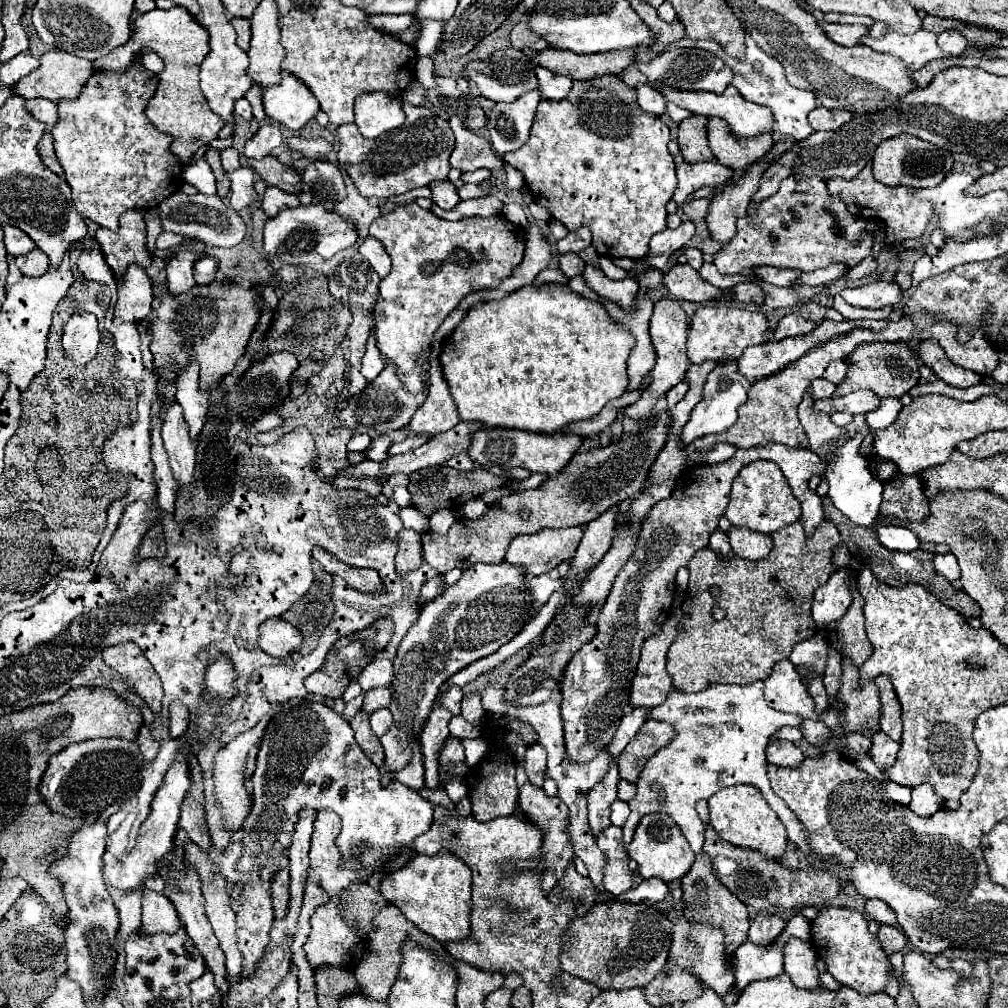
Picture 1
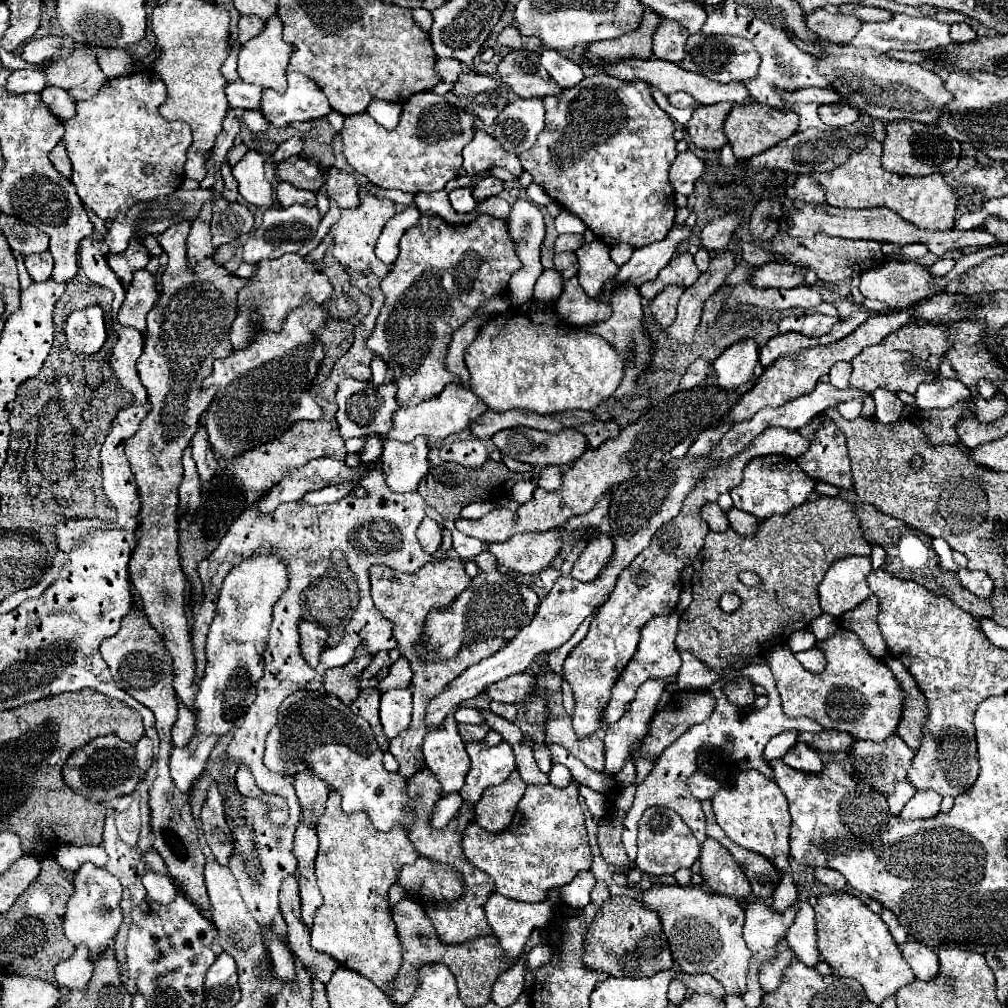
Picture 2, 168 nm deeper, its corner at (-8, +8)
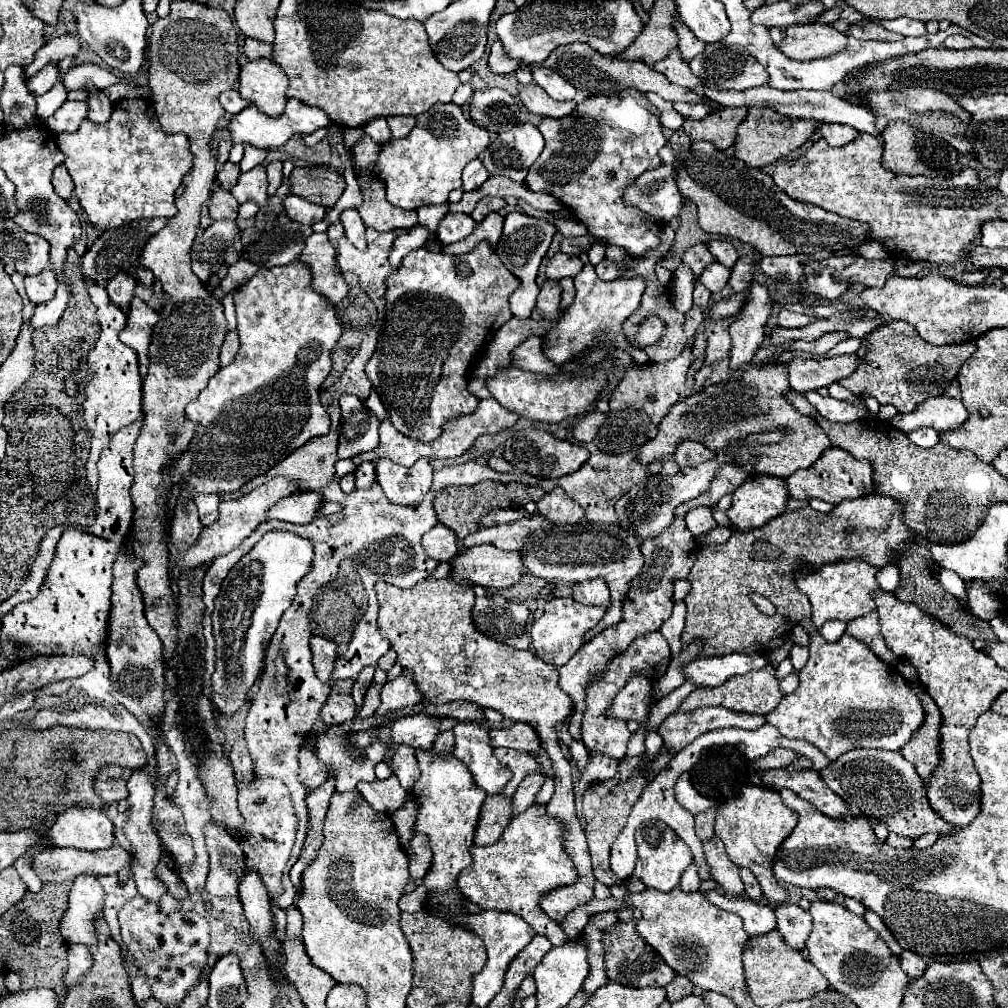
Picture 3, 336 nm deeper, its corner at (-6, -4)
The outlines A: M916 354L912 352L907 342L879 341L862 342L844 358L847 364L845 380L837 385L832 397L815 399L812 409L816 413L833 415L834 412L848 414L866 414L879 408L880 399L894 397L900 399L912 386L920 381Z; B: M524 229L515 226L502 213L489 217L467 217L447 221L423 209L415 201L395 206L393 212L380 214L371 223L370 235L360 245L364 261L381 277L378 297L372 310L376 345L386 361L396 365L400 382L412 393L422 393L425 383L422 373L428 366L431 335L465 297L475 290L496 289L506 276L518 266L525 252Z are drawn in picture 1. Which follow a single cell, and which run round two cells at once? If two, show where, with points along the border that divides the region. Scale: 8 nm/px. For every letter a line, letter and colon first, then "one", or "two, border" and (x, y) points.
A: two, border (832, 397), (845, 395), (859, 388), (867, 388), (880, 398)
B: two, border (369, 235), (373, 235), (380, 242), (391, 261), (391, 268), (381, 278)

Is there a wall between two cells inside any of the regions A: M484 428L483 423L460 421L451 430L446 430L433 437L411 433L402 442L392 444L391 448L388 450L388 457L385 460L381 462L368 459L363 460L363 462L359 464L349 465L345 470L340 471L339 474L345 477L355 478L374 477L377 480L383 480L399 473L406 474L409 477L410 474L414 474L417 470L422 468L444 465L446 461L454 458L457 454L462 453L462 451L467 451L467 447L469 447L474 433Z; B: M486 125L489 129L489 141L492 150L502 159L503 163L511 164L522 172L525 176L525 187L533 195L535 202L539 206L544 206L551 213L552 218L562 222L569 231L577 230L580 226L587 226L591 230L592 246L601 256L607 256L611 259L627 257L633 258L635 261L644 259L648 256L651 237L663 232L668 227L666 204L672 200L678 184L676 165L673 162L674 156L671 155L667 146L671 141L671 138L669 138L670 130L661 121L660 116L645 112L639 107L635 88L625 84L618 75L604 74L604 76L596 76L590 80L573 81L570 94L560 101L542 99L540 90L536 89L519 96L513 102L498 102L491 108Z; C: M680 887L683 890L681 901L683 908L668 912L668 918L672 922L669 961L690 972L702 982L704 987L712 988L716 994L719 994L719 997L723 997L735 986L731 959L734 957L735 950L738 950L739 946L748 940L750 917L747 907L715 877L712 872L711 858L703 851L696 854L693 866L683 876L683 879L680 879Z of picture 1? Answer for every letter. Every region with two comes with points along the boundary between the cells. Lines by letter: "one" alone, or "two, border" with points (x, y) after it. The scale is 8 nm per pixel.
A: two, border (430, 438), (411, 451), (388, 456)
B: two, border (542, 99), (535, 108), (526, 141), (517, 149), (505, 152), (501, 157)
C: two, border (683, 908), (683, 914), (692, 922), (702, 922), (722, 929), (723, 952), (730, 959)

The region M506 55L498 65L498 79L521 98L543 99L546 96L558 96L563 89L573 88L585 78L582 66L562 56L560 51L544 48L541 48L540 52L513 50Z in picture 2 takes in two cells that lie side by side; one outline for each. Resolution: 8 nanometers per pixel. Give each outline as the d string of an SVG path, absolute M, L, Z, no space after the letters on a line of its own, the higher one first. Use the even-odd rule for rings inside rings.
M541 48L539 53L541 66L561 88L573 88L585 78L583 70L581 70L582 66L578 66L578 63L562 56L560 51Z
M513 50L506 55L498 65L498 79L519 97L543 99L563 92L541 66L538 51Z

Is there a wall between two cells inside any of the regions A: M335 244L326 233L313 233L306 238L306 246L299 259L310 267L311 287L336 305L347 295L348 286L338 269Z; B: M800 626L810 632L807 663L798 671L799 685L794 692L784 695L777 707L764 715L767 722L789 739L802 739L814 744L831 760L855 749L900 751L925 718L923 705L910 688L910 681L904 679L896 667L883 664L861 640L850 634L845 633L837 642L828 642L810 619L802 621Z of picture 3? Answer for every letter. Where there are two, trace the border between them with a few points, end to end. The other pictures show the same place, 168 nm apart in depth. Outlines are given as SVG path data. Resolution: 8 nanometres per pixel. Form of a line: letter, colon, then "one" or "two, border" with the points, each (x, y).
A: one
B: one

